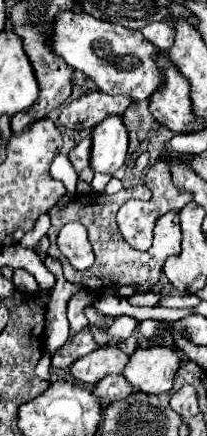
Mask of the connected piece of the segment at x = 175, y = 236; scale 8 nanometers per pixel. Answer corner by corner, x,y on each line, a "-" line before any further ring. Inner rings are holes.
133,186
129,190
121,190
121,192
111,194
111,196
109,194
99,194
99,196
93,198
91,194
79,194
65,208
55,206
55,208
49,210
49,216
51,216
51,228
49,228
51,246
49,246
47,254
57,258
63,264
63,274
65,274
67,282
81,286
89,294
95,292
95,296
117,296
117,298
129,298
137,292
149,292
159,284
165,260
169,256
177,256
177,252
181,250
179,214
169,212
169,214
165,214
157,220
155,240
153,240
153,246
147,252
139,252
135,248
129,248
127,242
123,240
123,236
117,230
115,214
125,200
139,198
139,192
149,192
149,190
145,186
-
65,222
81,222
89,232
89,242
91,242
93,252
95,252
95,264
85,272
79,272
71,264
67,264
67,258
57,248
57,232
61,230
61,226

